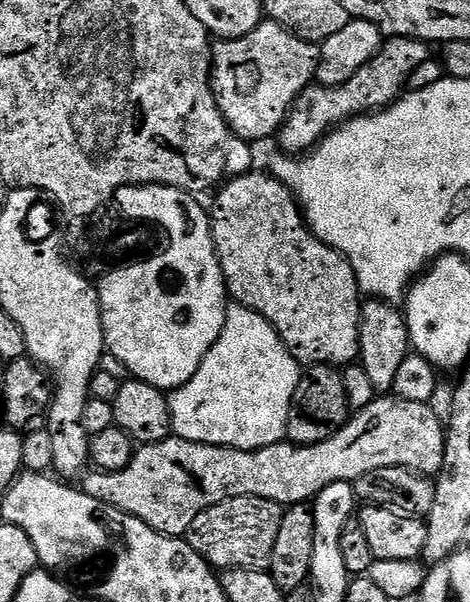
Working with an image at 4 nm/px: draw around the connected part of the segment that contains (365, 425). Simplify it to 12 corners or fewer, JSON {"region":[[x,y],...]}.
{"region":[[378,399],[328,441],[241,451],[171,437],[80,487],[182,537],[251,495],[309,504],[372,469],[437,476],[433,406]]}

